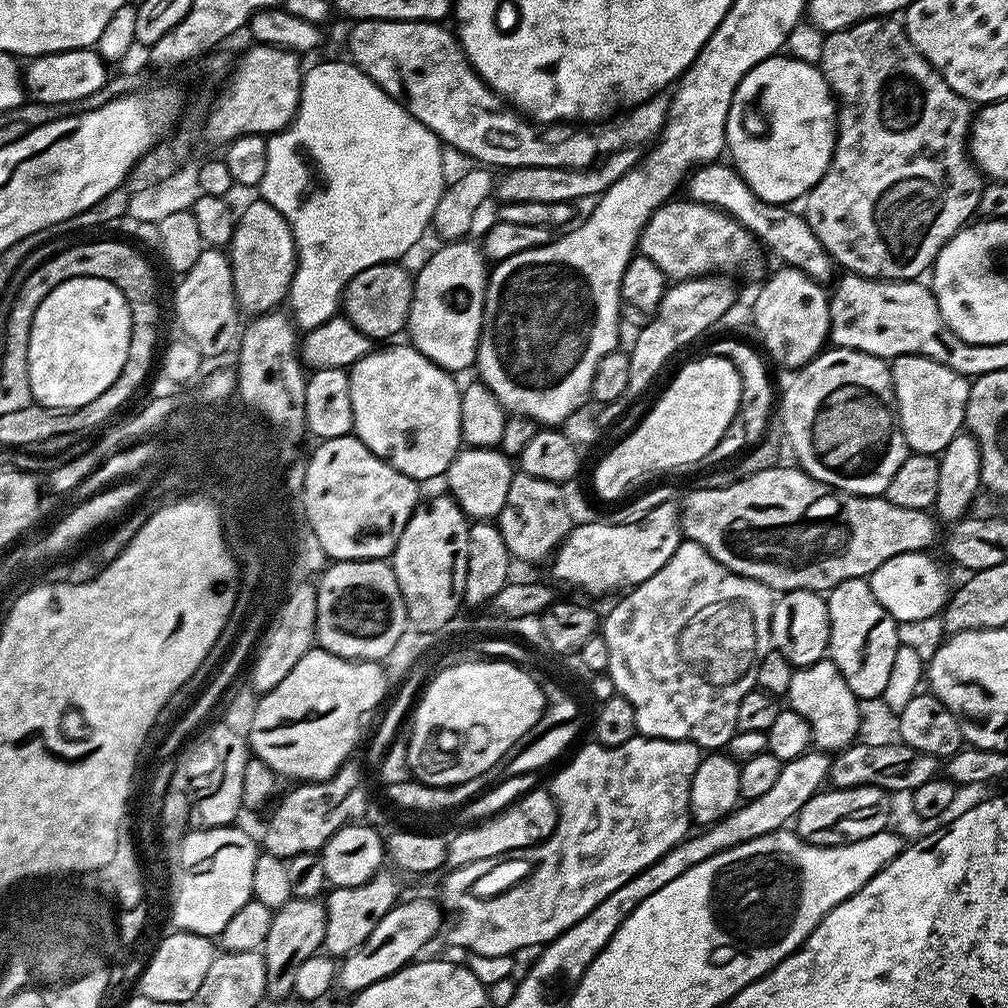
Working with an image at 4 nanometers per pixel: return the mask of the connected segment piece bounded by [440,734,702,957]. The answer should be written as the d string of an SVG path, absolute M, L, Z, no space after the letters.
M639 734L632 736L630 742L622 742L622 746L607 748L601 744L589 742L585 748L578 749L573 754L572 761L553 778L552 784L550 783L551 794L556 800L556 829L542 843L532 848L523 848L518 854L520 858L529 860L534 864L532 872L524 880L518 882L500 896L484 899L476 897L471 892L471 888L479 877L490 871L496 860L492 858L478 859L476 862L468 863L465 867L453 868L448 873L445 873L448 875L445 876L442 884L443 892L440 900L447 911L452 910L455 914L450 928L445 929L444 939L446 938L447 942L452 946L466 948L469 953L485 957L512 956L520 948L532 948L538 945L538 947L547 946L553 940L557 940L562 933L570 930L570 926L574 926L579 920L586 918L590 914L590 910L594 910L594 906L598 906L607 896L614 894L614 890L618 890L618 886L630 882L632 876L636 876L642 870L649 868L654 862L658 862L675 844L680 843L689 835L690 813L688 803L690 802L690 782L694 778L694 770L698 770L701 759L701 748L697 744L691 744L688 740L659 740L658 738L650 738Z

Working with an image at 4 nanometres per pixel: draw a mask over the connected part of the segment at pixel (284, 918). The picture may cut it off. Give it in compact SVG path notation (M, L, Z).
M319 899L288 900L282 907L275 909L270 922L270 934L262 949L266 982L264 987L269 997L284 1000L293 995L294 974L306 958L317 955L323 949L326 934L326 910Z

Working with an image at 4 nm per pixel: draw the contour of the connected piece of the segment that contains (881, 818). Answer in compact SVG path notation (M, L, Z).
M829 787L816 792L806 802L806 806L802 806L802 810L794 817L794 831L807 844L821 844L823 848L833 848L835 844L853 844L862 838L870 838L885 831L889 813L890 796L884 788Z

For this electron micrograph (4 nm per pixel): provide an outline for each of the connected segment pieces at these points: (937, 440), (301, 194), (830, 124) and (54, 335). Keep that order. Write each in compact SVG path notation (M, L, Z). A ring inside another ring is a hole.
M897 356L890 367L892 392L896 395L896 418L909 449L931 456L942 453L964 428L969 377L925 356Z
M324 60L312 69L305 71L300 85L300 105L296 117L288 127L280 132L271 133L267 137L266 174L262 174L262 182L258 186L263 200L274 206L275 210L285 216L296 244L296 269L293 272L292 284L289 286L286 304L292 307L291 319L295 327L307 330L314 326L322 326L331 316L337 315L344 299L344 288L360 271L375 264L388 261L399 261L406 250L430 228L434 206L438 206L438 198L442 198L446 187L444 180L444 152L438 137L431 132L418 118L414 118L386 90L382 90L372 81L357 64L344 60Z
M777 54L768 60L758 62L755 72L746 74L742 82L738 82L738 90L734 90L734 98L730 102L730 114L726 122L726 152L740 177L768 204L781 206L791 205L791 200L799 201L807 196L808 191L820 181L822 174L832 161L836 149L838 131L838 105L832 95L826 78L815 63L807 64L804 60L791 60L785 54ZM757 84L764 88L760 92L760 112L768 119L768 133L755 140L748 133L748 88Z
M70 278L38 306L30 330L29 382L45 404L83 404L112 381L124 362L128 345L130 306L110 282L102 278Z

